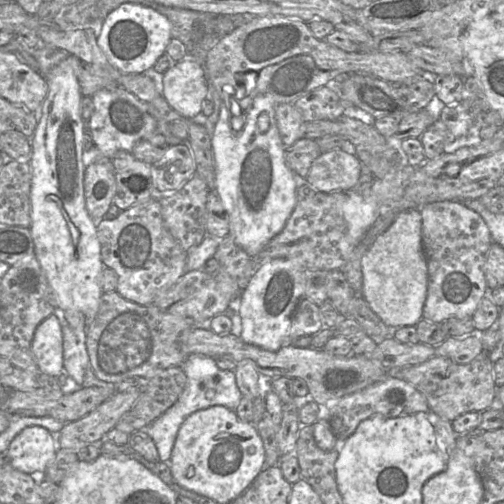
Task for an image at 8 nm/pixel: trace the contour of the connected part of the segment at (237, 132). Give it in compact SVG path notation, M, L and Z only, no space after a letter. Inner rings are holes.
M257 95L245 117L237 120L223 100L211 138L215 191L229 216L229 235L251 258L281 232L296 204L294 172L286 163L276 123L277 105L270 97Z

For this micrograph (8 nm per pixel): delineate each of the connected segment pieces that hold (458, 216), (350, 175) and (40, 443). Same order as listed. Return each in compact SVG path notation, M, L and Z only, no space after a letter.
M440 201L424 204L422 217L422 243L428 264L428 292L423 308L423 318L443 323L448 318L472 319L482 298L489 296L484 265L493 242L489 228L480 214L468 208L462 201Z
M340 149L323 151L313 161L305 179L324 193L347 191L358 184L362 166L356 155Z
M28 426L11 441L8 453L15 469L31 474L40 483L56 455L55 437L42 426Z

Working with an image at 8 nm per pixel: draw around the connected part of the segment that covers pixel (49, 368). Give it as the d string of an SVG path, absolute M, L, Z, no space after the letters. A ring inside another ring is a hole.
M55 314L38 325L31 349L43 372L55 377L62 374L64 368L62 325Z

